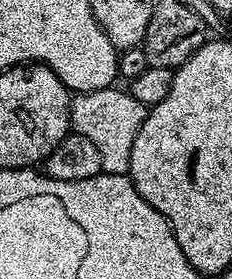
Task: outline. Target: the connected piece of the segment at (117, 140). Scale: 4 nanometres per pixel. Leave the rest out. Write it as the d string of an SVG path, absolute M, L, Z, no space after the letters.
M116 88L77 93L70 101L71 128L94 143L99 152L102 170L110 175L127 174L130 151L134 151L134 139L142 127L146 112L146 106L138 103L138 99L134 99L131 92L124 90L123 93Z

